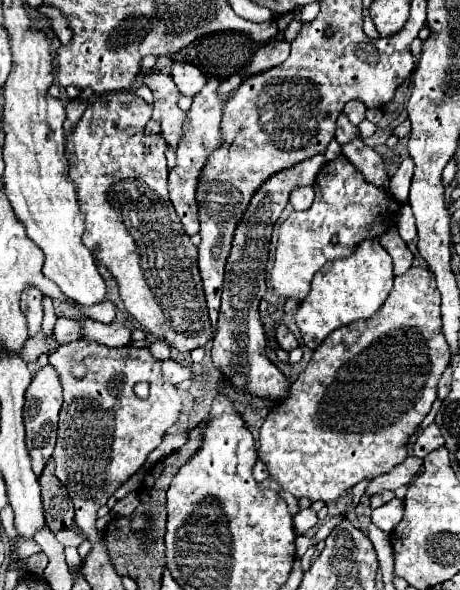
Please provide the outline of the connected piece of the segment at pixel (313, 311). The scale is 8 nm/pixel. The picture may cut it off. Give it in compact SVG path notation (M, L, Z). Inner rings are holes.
M377 238L363 240L347 258L327 262L311 280L311 290L297 308L295 322L303 334L307 348L315 350L333 330L353 320L371 318L387 300L393 286L391 256L381 248Z

